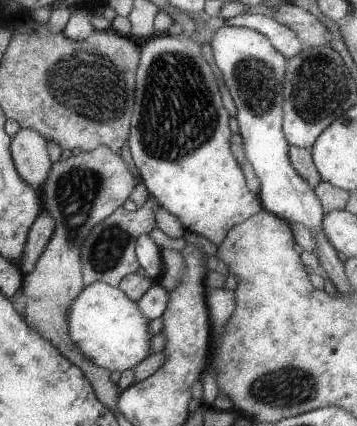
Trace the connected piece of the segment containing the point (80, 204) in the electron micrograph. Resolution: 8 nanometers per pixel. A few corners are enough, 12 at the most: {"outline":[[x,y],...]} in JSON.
{"outline":[[109,145],[56,162],[57,230],[24,280],[28,323],[119,410],[123,390],[72,338],[87,236],[135,180]]}

